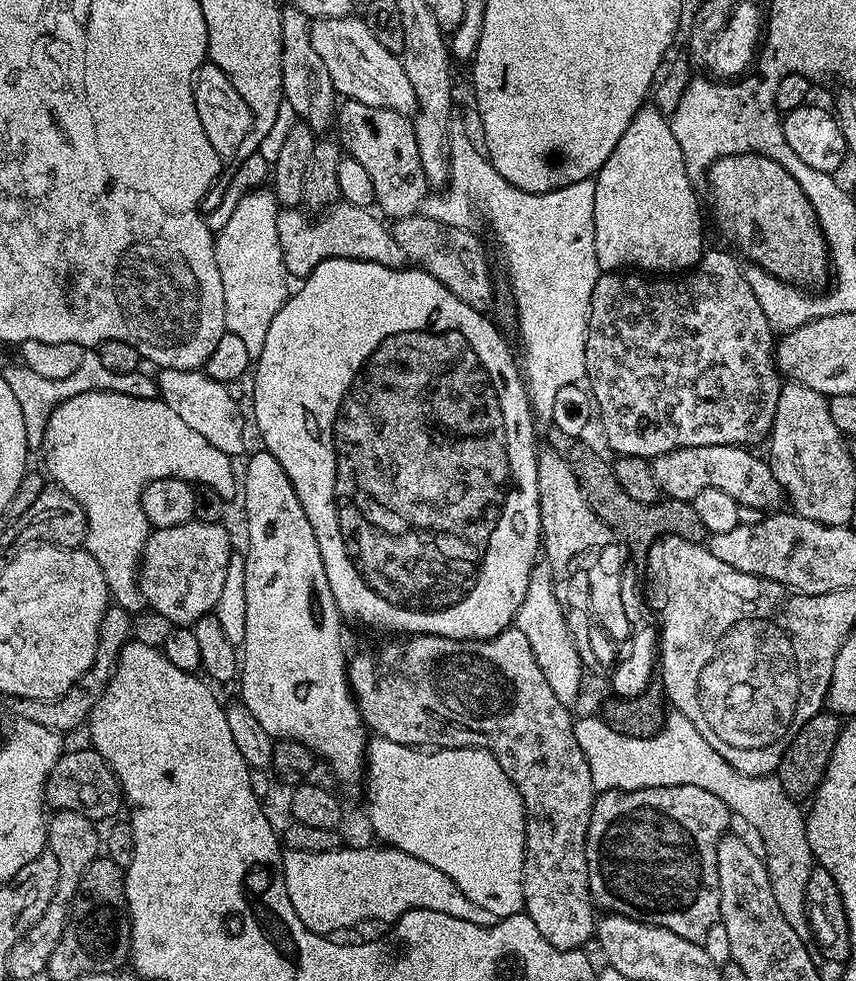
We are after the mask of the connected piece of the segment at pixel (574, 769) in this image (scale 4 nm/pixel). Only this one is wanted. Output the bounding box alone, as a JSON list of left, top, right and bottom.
[348,626,598,952]

